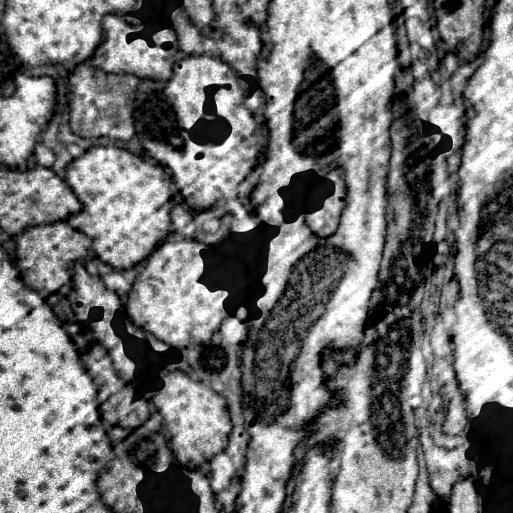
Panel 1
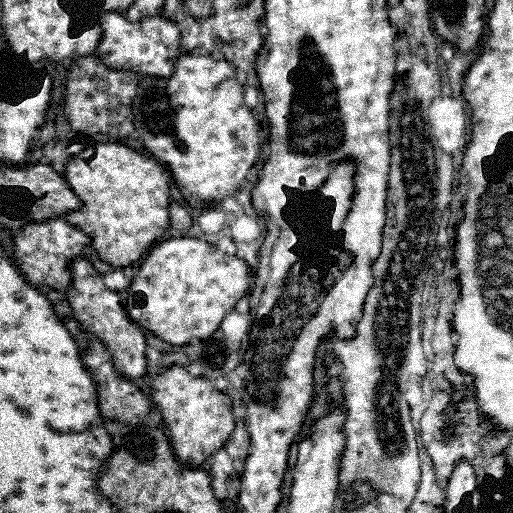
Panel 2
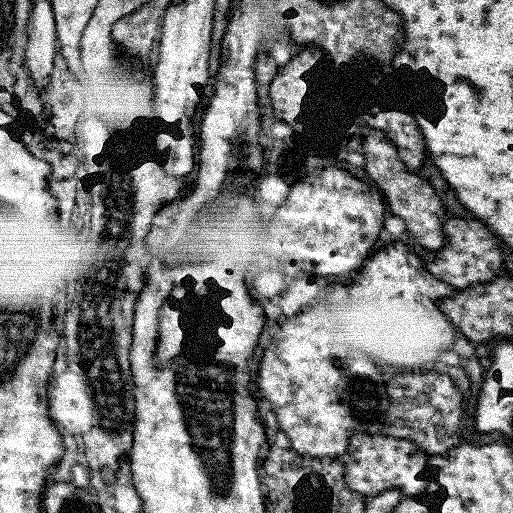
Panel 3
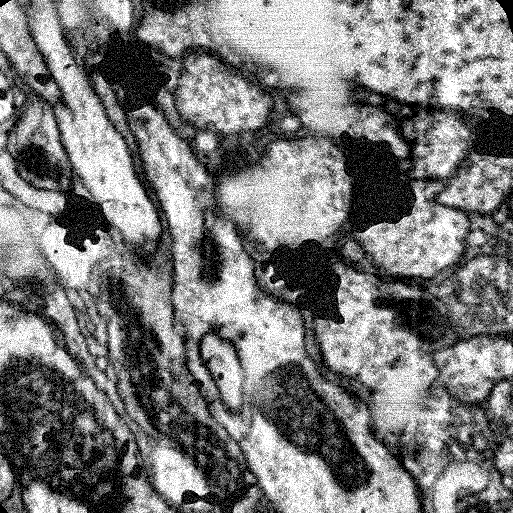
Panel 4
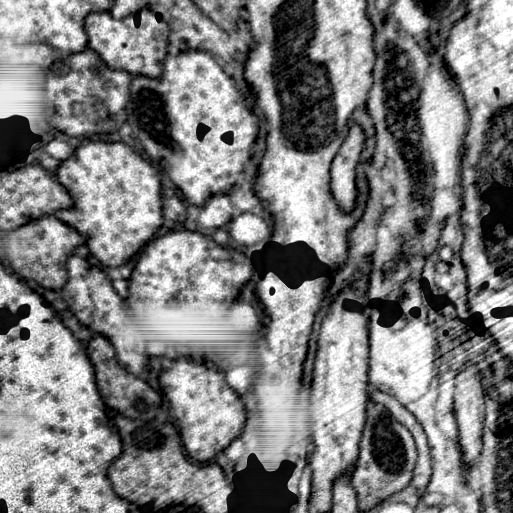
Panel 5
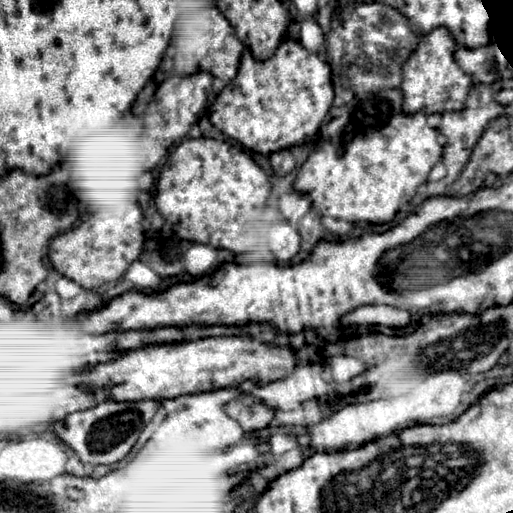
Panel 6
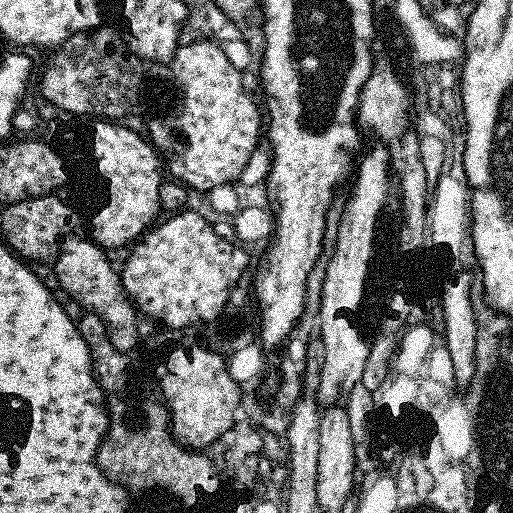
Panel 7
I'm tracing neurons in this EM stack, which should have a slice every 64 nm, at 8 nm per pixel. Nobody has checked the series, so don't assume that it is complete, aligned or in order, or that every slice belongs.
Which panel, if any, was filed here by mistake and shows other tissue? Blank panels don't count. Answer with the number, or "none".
none

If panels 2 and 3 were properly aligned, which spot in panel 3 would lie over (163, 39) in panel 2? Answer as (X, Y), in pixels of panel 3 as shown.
(361, 469)

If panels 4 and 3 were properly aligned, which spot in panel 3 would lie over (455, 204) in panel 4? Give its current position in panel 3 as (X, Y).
(452, 321)

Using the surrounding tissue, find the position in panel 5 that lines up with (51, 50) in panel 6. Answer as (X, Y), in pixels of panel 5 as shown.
(2, 399)

